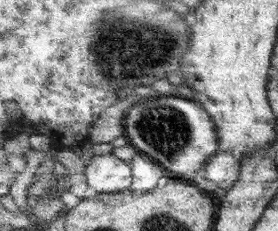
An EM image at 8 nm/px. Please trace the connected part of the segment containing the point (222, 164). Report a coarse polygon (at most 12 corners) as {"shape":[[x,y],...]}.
{"shape":[[217,152],[202,174],[229,191],[240,178],[242,160]]}

